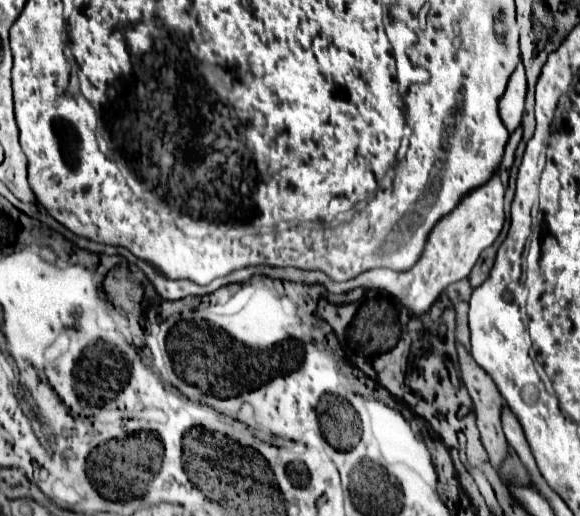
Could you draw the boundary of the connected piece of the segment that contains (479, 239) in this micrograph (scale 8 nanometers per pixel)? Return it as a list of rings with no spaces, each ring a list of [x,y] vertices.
[[[495,172],[483,186],[467,192],[461,198],[461,202],[435,224],[435,228],[431,230],[431,234],[425,242],[425,250],[413,268],[409,268],[405,272],[397,272],[391,268],[373,268],[373,270],[361,272],[359,276],[347,280],[347,282],[335,282],[333,278],[329,278],[325,274],[325,278],[323,278],[325,288],[335,294],[347,292],[357,286],[375,288],[375,290],[383,290],[383,292],[391,294],[399,304],[407,306],[417,316],[427,312],[429,306],[435,302],[435,298],[449,284],[465,278],[471,272],[471,268],[475,266],[483,248],[493,244],[495,238],[499,236],[503,222],[505,222],[503,194],[505,194],[505,188],[501,184],[499,172]]]

